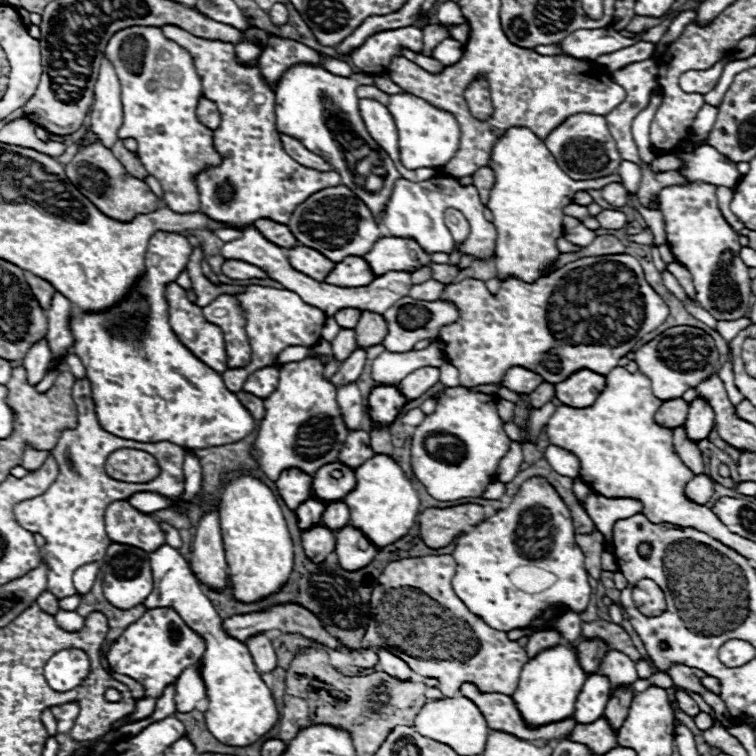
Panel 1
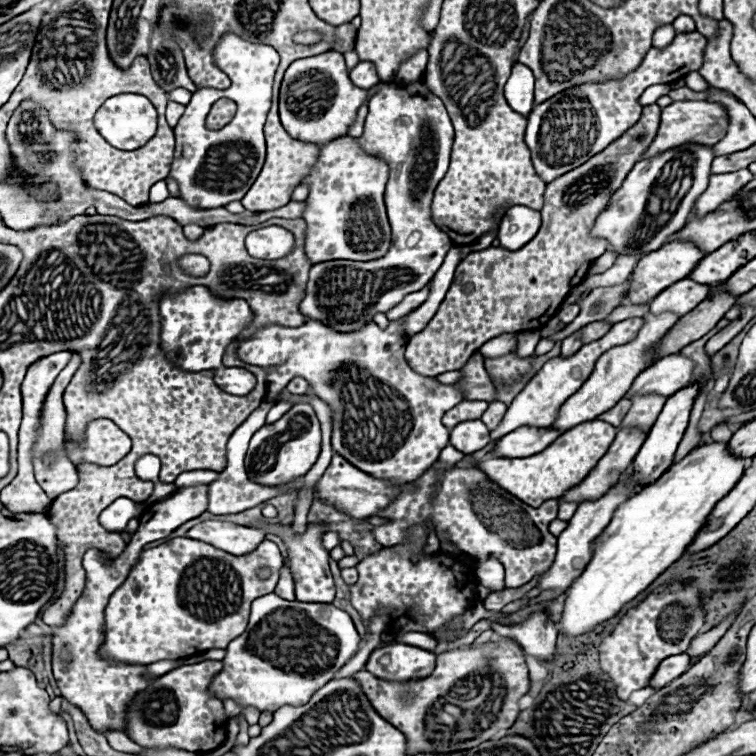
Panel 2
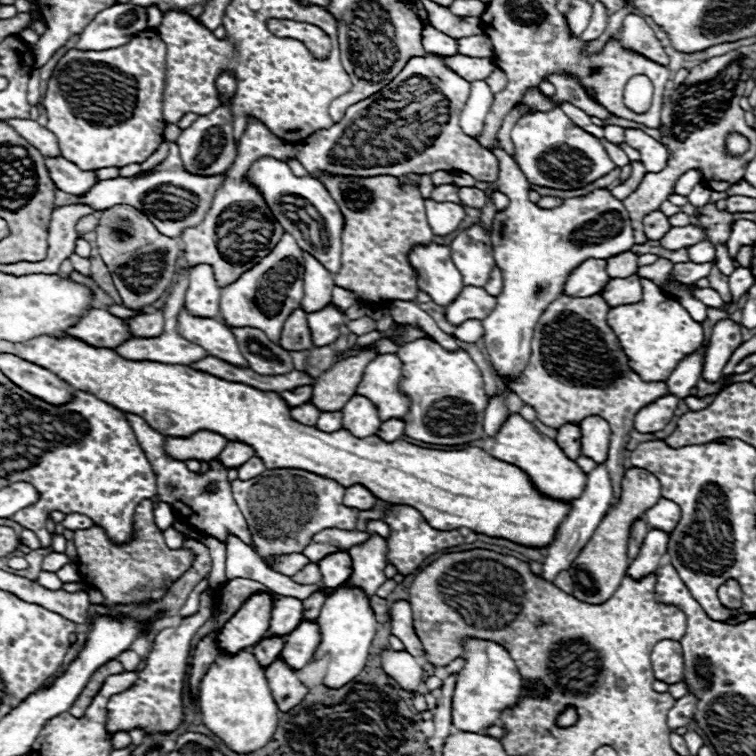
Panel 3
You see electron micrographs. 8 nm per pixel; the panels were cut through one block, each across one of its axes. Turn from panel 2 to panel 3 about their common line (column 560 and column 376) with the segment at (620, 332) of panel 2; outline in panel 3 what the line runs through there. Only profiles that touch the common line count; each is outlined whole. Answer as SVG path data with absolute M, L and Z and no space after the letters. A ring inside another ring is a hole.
M382 354L372 360L356 388L356 394L370 398L378 406L382 420L402 418L410 410L410 398L398 388L402 378L402 362L396 354Z

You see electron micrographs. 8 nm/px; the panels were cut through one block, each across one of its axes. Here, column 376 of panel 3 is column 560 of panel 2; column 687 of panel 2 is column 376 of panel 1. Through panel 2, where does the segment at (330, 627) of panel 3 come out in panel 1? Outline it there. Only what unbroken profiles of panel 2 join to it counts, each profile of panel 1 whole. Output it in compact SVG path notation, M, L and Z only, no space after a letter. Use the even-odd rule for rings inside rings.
M380 454L370 458L366 464L356 468L358 476L358 488L346 496L346 506L350 508L350 526L362 530L362 534L376 546L384 548L386 544L392 544L394 540L400 540L410 532L410 528L416 522L418 516L418 492L410 484L410 480L402 474L400 464L392 458Z

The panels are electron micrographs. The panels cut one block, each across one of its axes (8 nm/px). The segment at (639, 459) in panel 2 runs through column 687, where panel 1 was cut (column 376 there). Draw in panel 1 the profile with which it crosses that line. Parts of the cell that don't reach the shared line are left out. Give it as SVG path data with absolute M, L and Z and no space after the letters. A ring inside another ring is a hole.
M376 386L370 390L368 396L368 416L372 426L386 426L390 428L398 414L402 412L406 400L398 392L396 386Z

